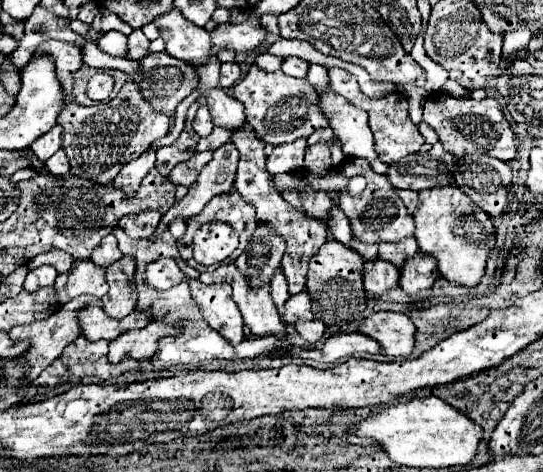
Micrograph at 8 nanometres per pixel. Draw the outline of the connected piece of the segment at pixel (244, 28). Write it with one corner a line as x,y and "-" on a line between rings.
247,18
239,24
221,24
211,32
213,40
213,54
219,50
233,50
233,52
251,52
261,48
267,40
267,30
263,30
259,18

